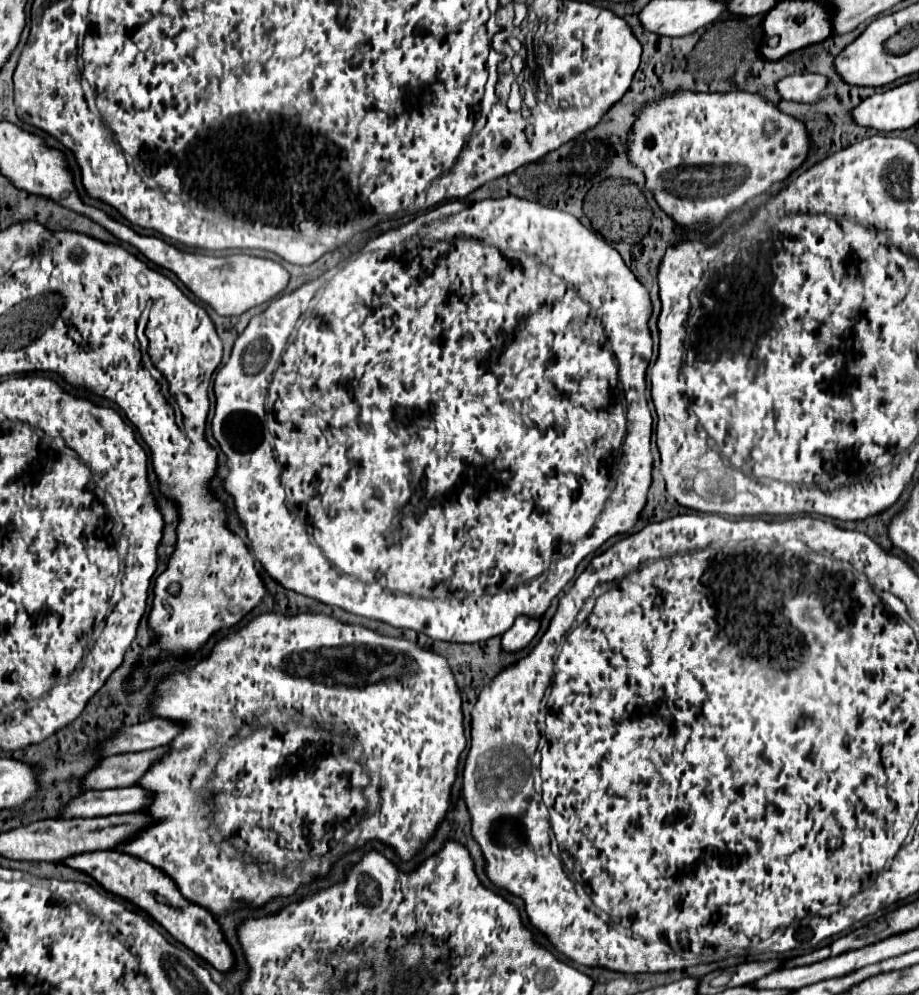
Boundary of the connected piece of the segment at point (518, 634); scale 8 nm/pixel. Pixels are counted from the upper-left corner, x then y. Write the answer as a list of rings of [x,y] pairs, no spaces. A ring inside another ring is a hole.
[[[519,616],[515,620],[515,624],[503,634],[501,638],[501,646],[507,652],[515,652],[525,648],[537,634],[541,620],[539,618],[529,618],[529,616]]]

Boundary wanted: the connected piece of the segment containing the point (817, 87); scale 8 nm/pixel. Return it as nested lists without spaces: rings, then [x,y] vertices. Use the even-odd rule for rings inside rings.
[[[795,74],[779,80],[777,90],[785,100],[813,104],[821,100],[827,86],[829,86],[829,80],[821,74]]]

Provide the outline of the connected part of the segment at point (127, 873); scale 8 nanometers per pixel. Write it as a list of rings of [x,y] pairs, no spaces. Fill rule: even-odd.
[[[119,850],[87,852],[81,856],[71,856],[71,858],[63,860],[63,864],[93,876],[107,892],[121,896],[121,898],[137,904],[139,908],[143,908],[175,940],[185,944],[189,950],[193,950],[197,956],[207,960],[217,970],[227,972],[233,966],[233,952],[227,946],[223,932],[221,932],[219,924],[215,922],[213,914],[203,906],[187,902],[187,898],[183,898],[183,894],[179,894],[177,884],[167,874],[163,874],[163,870],[159,870],[159,868],[155,868],[155,866],[151,866],[151,864],[131,856],[131,854],[119,852]]]

